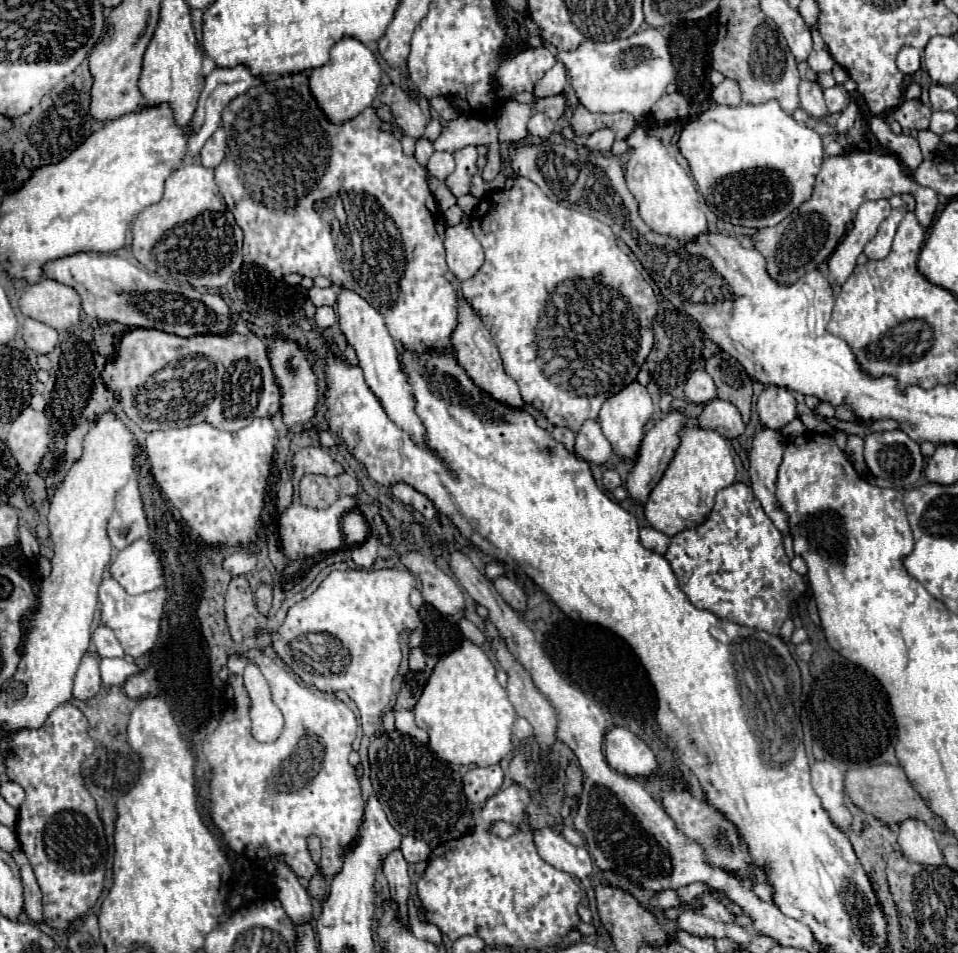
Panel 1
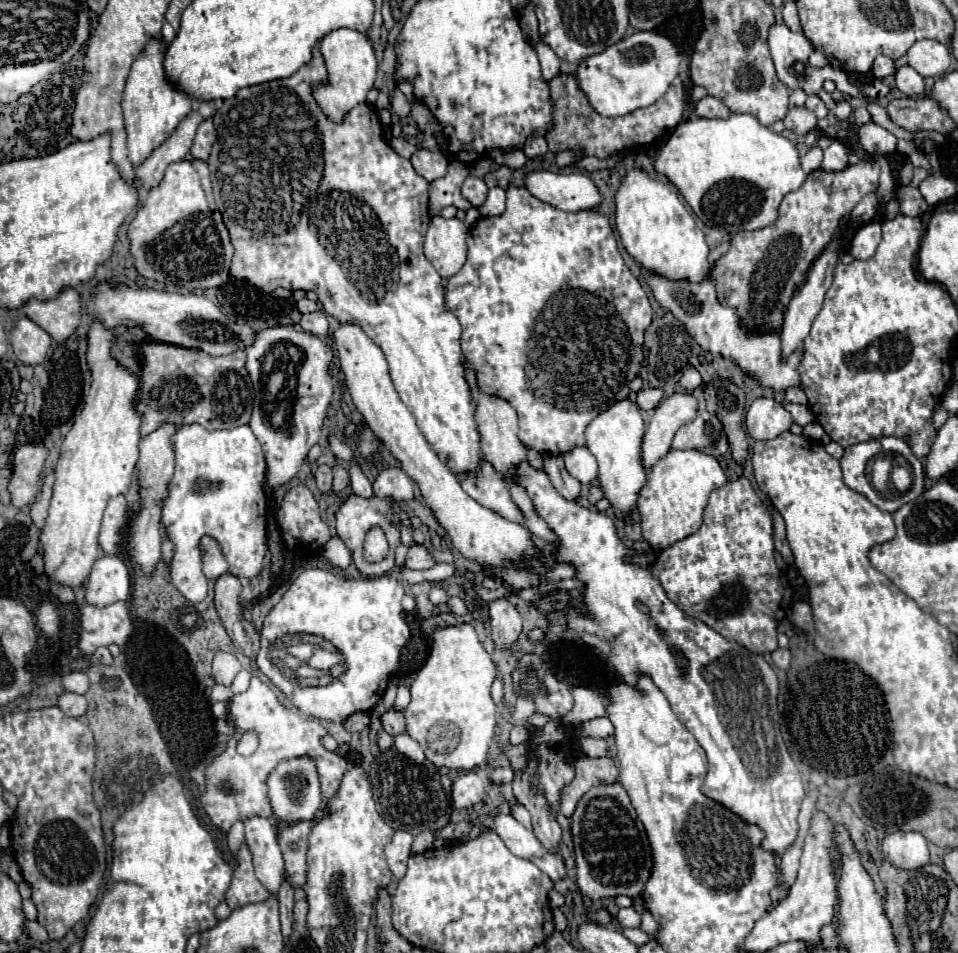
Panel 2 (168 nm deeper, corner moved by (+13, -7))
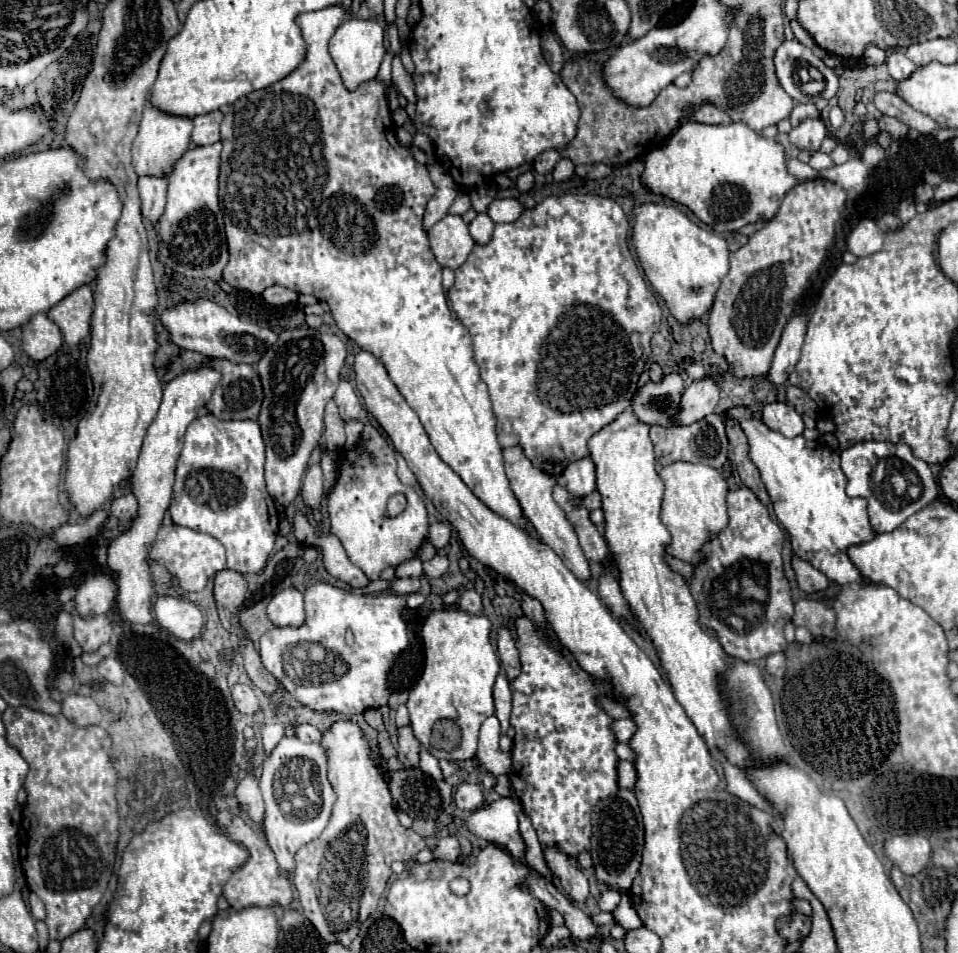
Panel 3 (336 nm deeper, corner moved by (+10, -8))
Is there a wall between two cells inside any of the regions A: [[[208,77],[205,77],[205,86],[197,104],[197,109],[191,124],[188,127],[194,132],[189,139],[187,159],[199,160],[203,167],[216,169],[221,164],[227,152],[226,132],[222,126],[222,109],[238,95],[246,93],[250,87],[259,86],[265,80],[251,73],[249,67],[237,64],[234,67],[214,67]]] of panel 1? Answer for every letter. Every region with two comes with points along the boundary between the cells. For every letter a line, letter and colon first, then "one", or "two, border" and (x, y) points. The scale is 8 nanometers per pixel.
A: two, border (221, 126), (202, 145), (198, 159)

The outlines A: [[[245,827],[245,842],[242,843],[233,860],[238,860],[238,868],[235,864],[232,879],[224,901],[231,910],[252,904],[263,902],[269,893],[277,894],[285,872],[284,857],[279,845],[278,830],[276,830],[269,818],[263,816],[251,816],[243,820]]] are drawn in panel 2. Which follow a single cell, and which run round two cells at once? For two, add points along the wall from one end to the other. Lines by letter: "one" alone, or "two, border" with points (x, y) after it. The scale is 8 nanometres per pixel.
A: two, border (245, 840), (251, 854), (255, 876), (268, 893)

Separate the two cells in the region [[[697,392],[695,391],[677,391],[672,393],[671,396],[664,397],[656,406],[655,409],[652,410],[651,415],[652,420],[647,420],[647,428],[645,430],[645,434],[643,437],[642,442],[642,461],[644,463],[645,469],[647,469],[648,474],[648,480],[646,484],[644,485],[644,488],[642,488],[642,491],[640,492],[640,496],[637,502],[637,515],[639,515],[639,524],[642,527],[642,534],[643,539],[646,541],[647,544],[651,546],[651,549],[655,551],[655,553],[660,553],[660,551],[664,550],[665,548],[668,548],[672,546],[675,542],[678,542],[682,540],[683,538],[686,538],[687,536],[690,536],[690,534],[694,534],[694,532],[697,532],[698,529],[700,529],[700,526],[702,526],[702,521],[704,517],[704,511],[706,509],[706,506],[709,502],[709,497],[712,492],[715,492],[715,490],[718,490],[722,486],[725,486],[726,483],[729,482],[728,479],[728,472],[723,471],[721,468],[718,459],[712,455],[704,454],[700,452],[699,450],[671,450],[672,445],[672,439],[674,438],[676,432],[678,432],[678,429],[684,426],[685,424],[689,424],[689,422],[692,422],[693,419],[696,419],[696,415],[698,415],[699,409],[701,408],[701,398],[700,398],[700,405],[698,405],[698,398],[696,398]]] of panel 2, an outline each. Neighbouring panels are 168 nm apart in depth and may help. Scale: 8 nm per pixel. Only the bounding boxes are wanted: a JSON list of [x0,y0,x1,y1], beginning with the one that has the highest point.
[[642,391,701,469],[637,450,729,553]]

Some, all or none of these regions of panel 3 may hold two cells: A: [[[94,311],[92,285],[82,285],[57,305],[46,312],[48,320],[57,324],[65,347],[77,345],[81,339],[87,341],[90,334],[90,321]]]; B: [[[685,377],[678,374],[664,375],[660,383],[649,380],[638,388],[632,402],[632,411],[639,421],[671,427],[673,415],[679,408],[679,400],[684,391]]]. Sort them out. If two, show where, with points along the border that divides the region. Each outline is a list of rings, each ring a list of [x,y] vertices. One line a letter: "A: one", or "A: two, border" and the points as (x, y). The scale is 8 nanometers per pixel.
A: one
B: one

